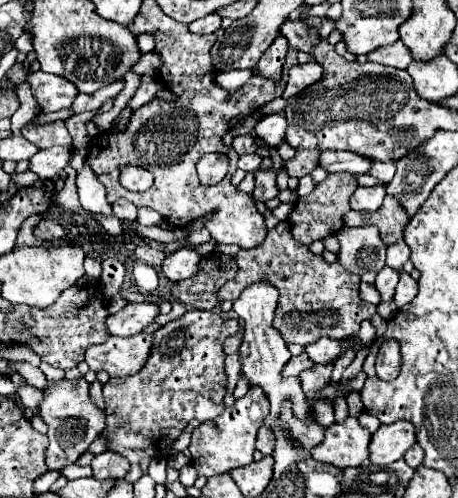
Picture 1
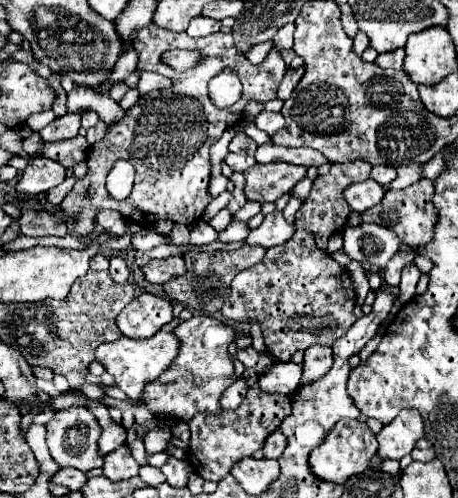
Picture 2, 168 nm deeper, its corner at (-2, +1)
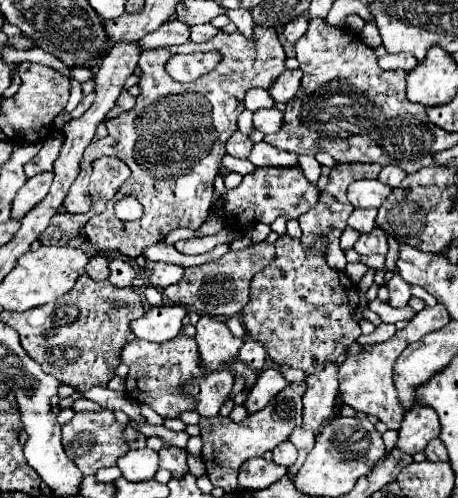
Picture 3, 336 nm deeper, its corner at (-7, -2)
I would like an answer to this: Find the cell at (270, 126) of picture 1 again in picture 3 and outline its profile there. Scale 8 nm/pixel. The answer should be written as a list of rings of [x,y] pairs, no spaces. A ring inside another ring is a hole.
[[[270,107],[270,109],[258,109],[254,111],[254,127],[262,133],[276,133],[282,125],[282,111]]]

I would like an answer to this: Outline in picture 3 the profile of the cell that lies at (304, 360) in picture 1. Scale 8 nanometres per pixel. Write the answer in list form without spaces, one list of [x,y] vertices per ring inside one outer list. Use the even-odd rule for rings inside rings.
[[[266,369],[260,373],[258,377],[258,383],[254,385],[254,389],[248,393],[246,401],[244,401],[244,407],[246,407],[246,413],[256,413],[260,409],[266,407],[266,403],[276,395],[280,393],[284,387],[288,385],[288,381],[276,371],[276,369]]]

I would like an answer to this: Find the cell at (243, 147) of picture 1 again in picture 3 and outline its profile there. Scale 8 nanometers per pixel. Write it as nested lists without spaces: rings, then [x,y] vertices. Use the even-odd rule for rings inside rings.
[[[236,131],[228,141],[226,141],[226,153],[232,157],[240,157],[246,159],[252,151],[252,141],[248,135],[242,135],[240,131]]]

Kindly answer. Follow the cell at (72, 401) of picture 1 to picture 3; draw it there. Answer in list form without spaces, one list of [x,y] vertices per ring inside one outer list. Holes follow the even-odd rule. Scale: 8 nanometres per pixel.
[[[102,409],[98,413],[76,413],[70,421],[70,457],[74,459],[76,467],[80,471],[86,471],[86,475],[96,475],[102,467],[116,465],[118,457],[128,453],[126,437],[124,437],[126,425],[120,425],[112,411]]]

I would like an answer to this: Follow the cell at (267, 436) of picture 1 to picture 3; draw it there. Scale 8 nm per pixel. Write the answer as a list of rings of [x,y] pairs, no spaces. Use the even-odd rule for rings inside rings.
[[[284,441],[284,443],[280,443],[280,445],[272,451],[272,455],[274,455],[274,463],[276,463],[276,465],[290,467],[290,465],[296,463],[298,451],[296,451],[296,447],[294,447],[290,441]]]

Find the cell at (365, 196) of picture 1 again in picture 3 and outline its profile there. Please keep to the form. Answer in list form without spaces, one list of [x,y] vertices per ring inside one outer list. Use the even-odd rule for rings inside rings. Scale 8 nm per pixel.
[[[360,179],[348,187],[348,201],[354,207],[380,207],[390,195],[392,187],[378,179]]]

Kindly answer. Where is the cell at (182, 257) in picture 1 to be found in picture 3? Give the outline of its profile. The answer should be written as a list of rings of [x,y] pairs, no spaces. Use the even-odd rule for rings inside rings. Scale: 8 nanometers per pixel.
[[[146,261],[144,275],[156,289],[164,289],[170,283],[176,283],[182,279],[184,269],[180,265],[168,265],[168,263],[158,263],[158,261]]]

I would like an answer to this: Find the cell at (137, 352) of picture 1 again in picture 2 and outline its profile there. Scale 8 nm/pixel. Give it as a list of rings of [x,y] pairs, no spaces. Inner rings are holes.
[[[157,332],[151,338],[145,340],[133,340],[127,336],[121,336],[115,342],[109,344],[99,344],[95,350],[95,360],[103,364],[103,368],[115,378],[115,384],[131,398],[131,400],[141,400],[143,386],[151,380],[155,380],[161,372],[165,372],[171,364],[171,360],[177,356],[179,350],[179,340],[175,334],[167,332]]]

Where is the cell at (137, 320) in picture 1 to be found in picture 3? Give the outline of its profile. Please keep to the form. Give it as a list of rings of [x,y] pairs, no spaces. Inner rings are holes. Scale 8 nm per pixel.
[[[180,305],[152,307],[140,319],[134,319],[130,327],[138,339],[164,343],[180,333],[182,319],[186,317],[186,313],[188,313],[186,307],[180,307]]]

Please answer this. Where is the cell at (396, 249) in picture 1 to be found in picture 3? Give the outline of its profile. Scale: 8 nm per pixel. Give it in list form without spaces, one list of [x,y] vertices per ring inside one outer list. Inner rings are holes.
[[[396,273],[390,281],[388,281],[388,291],[390,291],[390,305],[392,307],[406,307],[410,301],[410,285]]]

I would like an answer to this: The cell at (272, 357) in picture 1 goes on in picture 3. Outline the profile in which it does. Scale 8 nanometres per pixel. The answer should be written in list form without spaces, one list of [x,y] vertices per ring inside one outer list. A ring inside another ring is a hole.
[[[248,339],[248,341],[240,347],[238,357],[240,357],[240,361],[244,361],[246,365],[250,365],[252,369],[258,371],[258,367],[264,367],[264,361],[266,361],[266,349],[264,349],[264,345],[260,345],[258,341]]]

